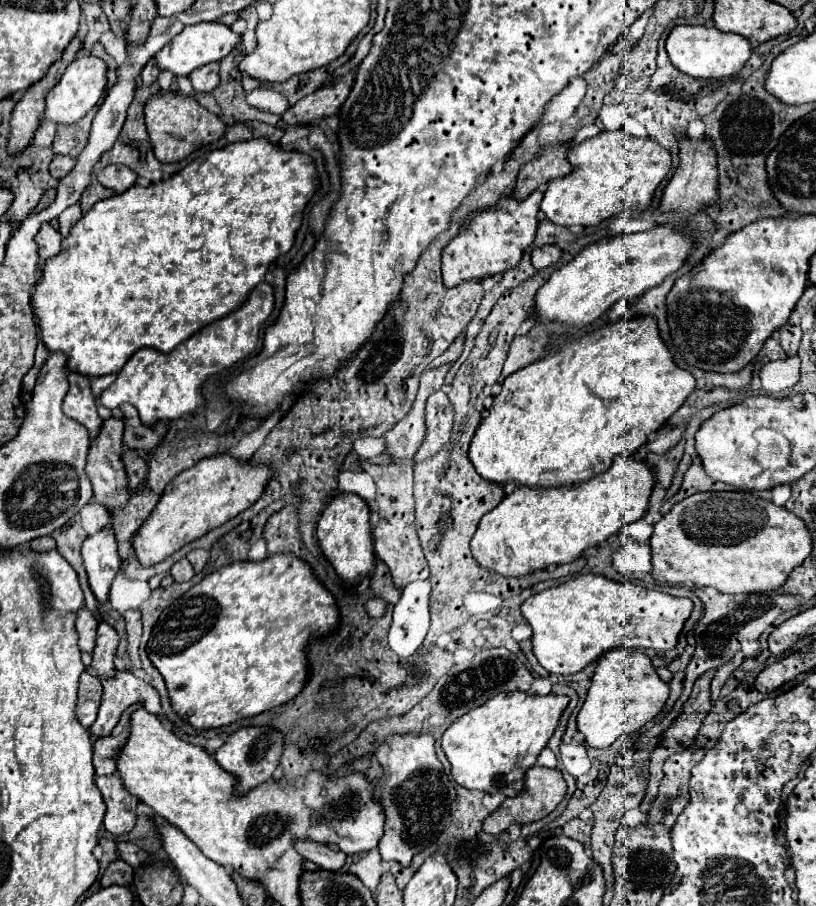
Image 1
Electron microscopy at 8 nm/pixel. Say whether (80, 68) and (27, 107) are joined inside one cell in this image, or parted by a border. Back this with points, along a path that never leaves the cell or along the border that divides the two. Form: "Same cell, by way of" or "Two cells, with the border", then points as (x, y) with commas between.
Two cells, with the border (41, 123), (41, 115), (45, 110), (45, 97), (47, 93), (58, 84), (66, 68), (79, 56)

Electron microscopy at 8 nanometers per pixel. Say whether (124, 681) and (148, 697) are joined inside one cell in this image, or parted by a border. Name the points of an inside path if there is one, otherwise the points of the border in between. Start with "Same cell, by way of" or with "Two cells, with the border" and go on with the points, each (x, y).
Same cell, by way of (125, 678)

